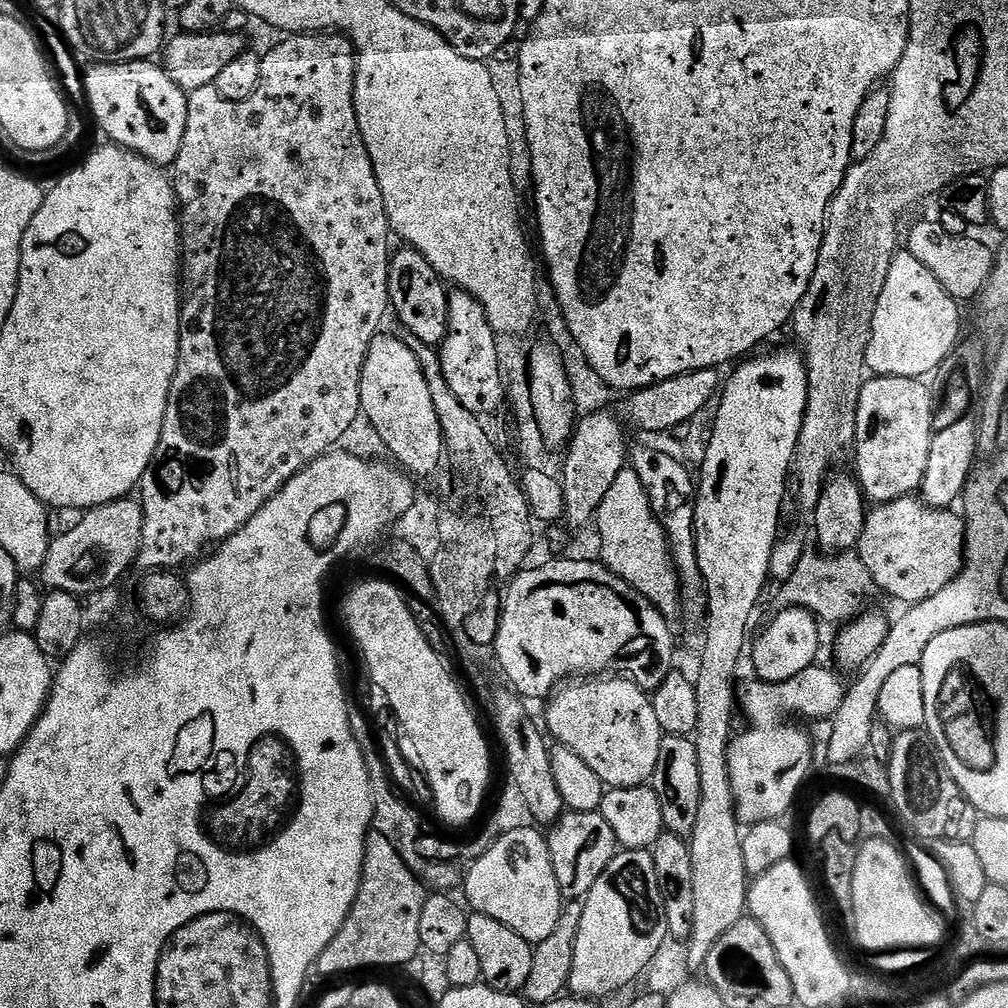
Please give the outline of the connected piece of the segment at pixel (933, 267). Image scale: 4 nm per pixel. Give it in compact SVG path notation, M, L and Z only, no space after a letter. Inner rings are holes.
M935 219L920 220L908 232L906 251L914 254L938 282L942 282L942 290L950 294L956 301L975 301L991 276L994 252L980 240L971 240L971 235L955 236L948 234Z

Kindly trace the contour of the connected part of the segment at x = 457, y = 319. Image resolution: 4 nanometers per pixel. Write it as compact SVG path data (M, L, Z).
M459 290L449 295L448 333L438 349L442 374L446 374L446 383L450 385L450 390L454 390L458 402L481 418L488 418L491 412L506 404L506 387L498 368L497 337L478 298Z

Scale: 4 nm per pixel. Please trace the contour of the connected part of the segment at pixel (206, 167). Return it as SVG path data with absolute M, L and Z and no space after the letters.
M335 31L309 32L307 34L292 34L281 39L277 48L272 48L268 53L263 53L260 61L260 85L250 98L245 100L227 100L218 94L215 84L207 84L198 90L188 93L188 109L186 110L186 134L182 138L182 150L178 150L178 158L174 165L174 187L176 190L176 203L180 218L180 246L182 249L182 299L180 302L180 357L178 358L178 370L174 382L170 386L170 398L166 406L166 418L160 435L160 445L156 447L154 458L141 478L138 485L138 501L143 508L144 525L141 530L141 542L138 555L138 564L144 570L176 570L179 564L187 565L195 561L205 551L207 544L219 545L221 542L233 536L239 528L246 526L270 498L274 498L284 487L290 478L294 478L310 462L314 462L320 456L327 456L337 447L336 444L356 424L356 419L361 419L360 411L360 383L362 382L362 366L366 362L366 354L370 350L370 342L381 331L380 323L384 315L389 315L388 303L388 261L390 259L390 247L388 248L388 215L386 206L382 202L382 190L378 190L378 178L374 174L374 166L370 162L370 154L366 150L366 142L360 133L356 107L354 106L354 90L356 89L356 47L347 36Z

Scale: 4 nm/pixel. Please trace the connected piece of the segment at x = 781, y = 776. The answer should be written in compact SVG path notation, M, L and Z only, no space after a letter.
M813 666L781 684L765 684L763 680L756 678L753 679L753 684L748 684L745 688L743 685L738 696L738 704L741 709L744 707L745 714L752 719L752 728L746 729L741 736L739 733L728 745L728 769L736 814L745 825L780 820L791 810L792 803L796 800L796 791L803 786L804 779L808 776L808 767L812 764L812 744L802 729L784 721L784 715L793 712L796 716L831 718L838 710L838 706L842 706L842 698L846 691L845 681L840 681L835 674L837 675L831 667Z

